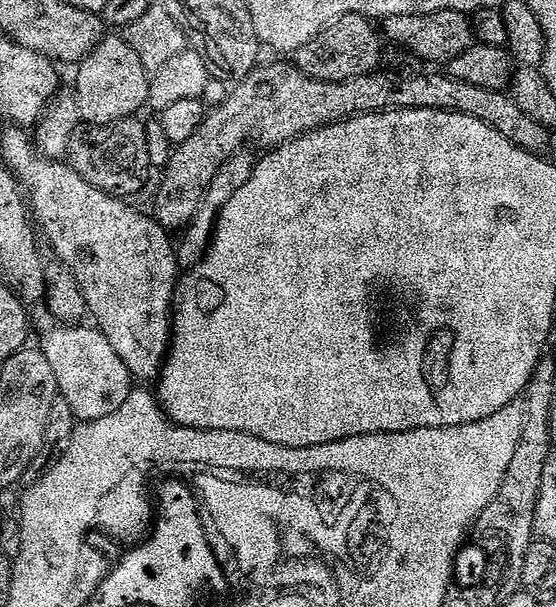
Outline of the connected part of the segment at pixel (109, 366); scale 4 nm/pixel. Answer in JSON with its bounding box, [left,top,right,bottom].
[42,324,134,423]

